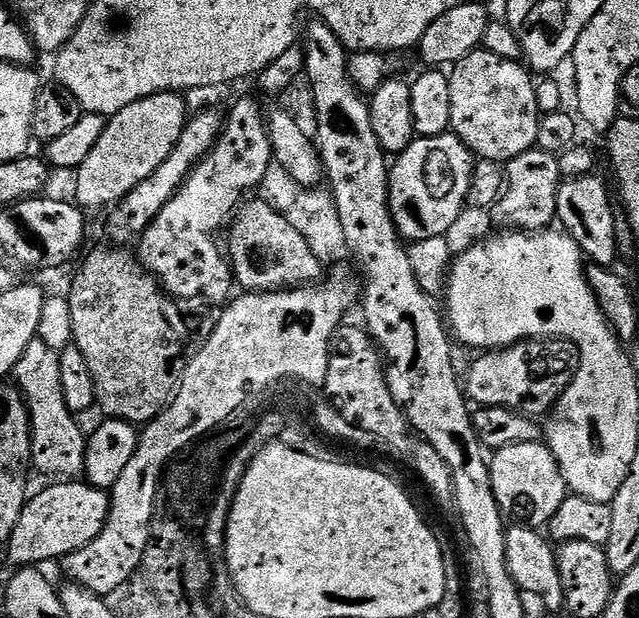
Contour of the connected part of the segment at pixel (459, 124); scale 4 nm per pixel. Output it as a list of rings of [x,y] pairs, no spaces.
[[[476,50],[454,65],[449,75],[451,78],[449,94],[453,98],[450,131],[459,136],[461,142],[465,142],[468,150],[479,160],[506,162],[530,152],[538,145],[541,109],[537,106],[536,81],[519,60],[506,60],[492,52]]]

